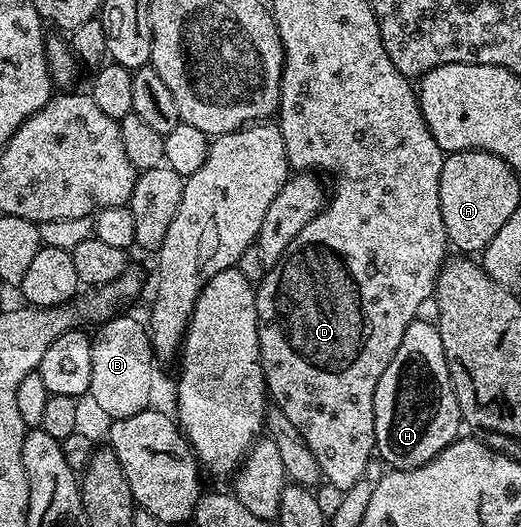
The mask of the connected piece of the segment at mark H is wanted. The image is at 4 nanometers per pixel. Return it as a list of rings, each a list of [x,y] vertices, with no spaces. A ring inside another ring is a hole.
[[[425,317],[413,319],[404,333],[404,341],[400,341],[400,349],[396,349],[396,357],[392,357],[392,361],[388,361],[388,369],[384,369],[384,374],[380,377],[380,385],[376,385],[376,393],[374,394],[374,446],[376,448],[377,458],[379,460],[382,458],[387,463],[385,465],[387,468],[396,471],[407,471],[408,469],[423,467],[428,461],[432,461],[437,457],[448,444],[459,438],[461,431],[458,430],[461,427],[464,427],[462,410],[456,401],[456,393],[454,392],[454,386],[448,373],[448,361],[444,357],[444,345],[442,344],[442,338],[440,337],[438,328],[431,320],[429,323]]]

